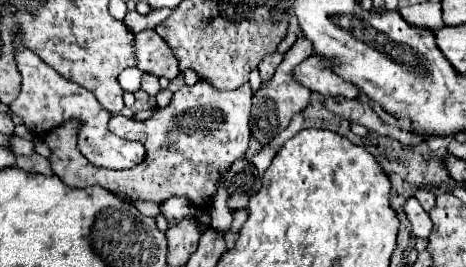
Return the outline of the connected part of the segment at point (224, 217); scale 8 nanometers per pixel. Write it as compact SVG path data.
M224 186L218 188L218 194L210 206L210 216L212 216L212 222L210 226L214 226L214 230L226 234L230 230L230 224L232 224L232 214L226 206L226 200L228 200L228 192L224 190Z

